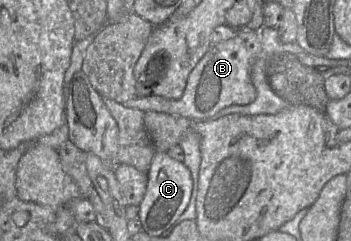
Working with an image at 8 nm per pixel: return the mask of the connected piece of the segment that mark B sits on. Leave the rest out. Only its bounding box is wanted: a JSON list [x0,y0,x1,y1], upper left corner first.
[125,30,261,121]

